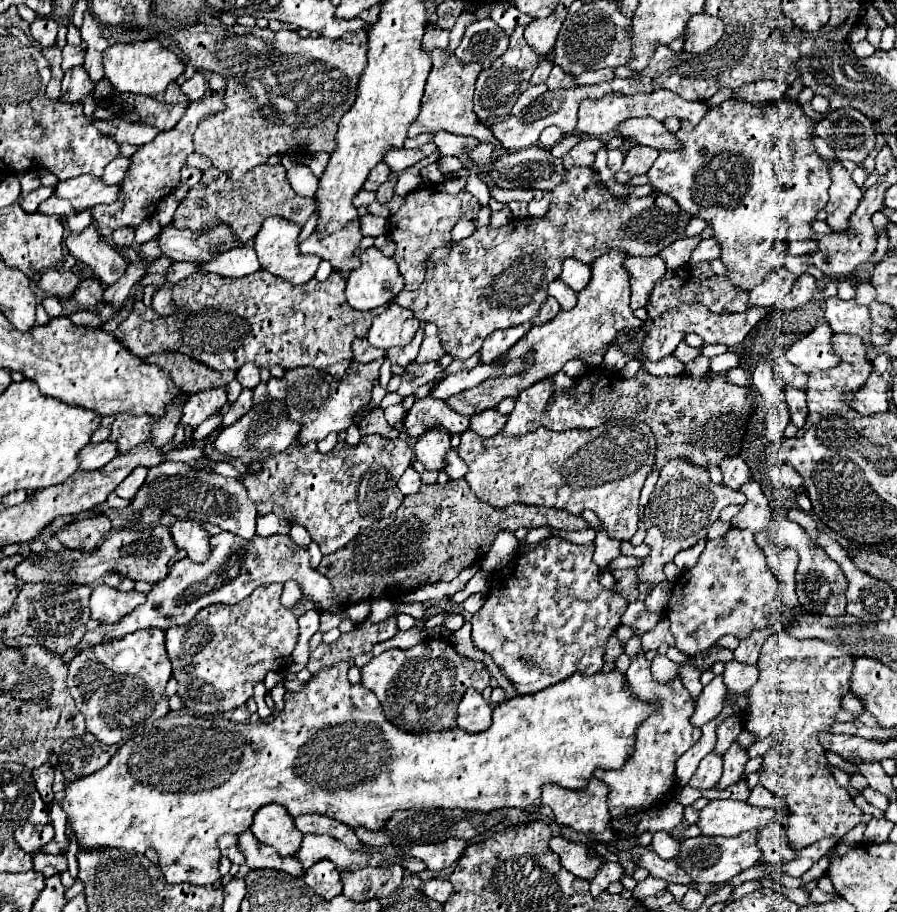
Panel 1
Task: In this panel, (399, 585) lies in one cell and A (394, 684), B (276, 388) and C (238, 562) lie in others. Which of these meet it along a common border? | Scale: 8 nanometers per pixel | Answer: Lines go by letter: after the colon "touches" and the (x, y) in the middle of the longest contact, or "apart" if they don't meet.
A: apart
B: apart
C: touches (330, 586)

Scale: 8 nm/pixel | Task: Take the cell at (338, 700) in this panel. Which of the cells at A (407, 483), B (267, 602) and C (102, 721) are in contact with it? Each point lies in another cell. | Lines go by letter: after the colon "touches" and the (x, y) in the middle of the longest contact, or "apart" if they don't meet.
A: apart
B: touches (204, 715)
C: touches (139, 732)

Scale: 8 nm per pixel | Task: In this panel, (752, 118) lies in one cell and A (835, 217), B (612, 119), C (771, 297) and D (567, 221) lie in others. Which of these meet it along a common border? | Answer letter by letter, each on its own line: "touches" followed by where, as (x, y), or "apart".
A: touches (830, 182)
B: touches (705, 112)
C: touches (765, 278)
D: touches (676, 203)

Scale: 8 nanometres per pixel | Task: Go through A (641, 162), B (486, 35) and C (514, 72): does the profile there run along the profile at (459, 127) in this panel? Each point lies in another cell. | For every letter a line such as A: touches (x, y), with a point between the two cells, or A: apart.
A: apart
B: touches (468, 62)
C: touches (473, 95)

